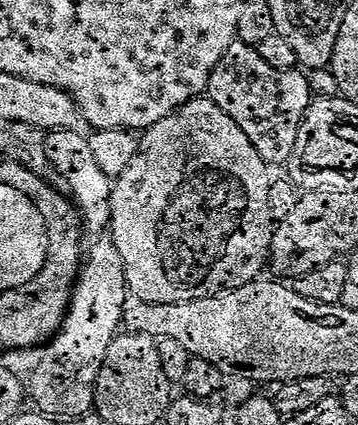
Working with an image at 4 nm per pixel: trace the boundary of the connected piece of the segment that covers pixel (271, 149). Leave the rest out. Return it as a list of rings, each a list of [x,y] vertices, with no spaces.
[[[240,39],[227,47],[225,54],[213,68],[207,90],[208,100],[216,103],[222,111],[231,115],[231,119],[235,119],[235,123],[239,123],[239,127],[243,127],[243,131],[253,140],[257,149],[264,154],[266,162],[277,163],[291,155],[295,139],[299,135],[301,120],[304,119],[305,112],[309,110],[311,104],[309,78],[299,70],[300,68],[297,67],[279,69],[276,65],[267,63],[267,59],[263,59],[261,52],[252,44]]]

